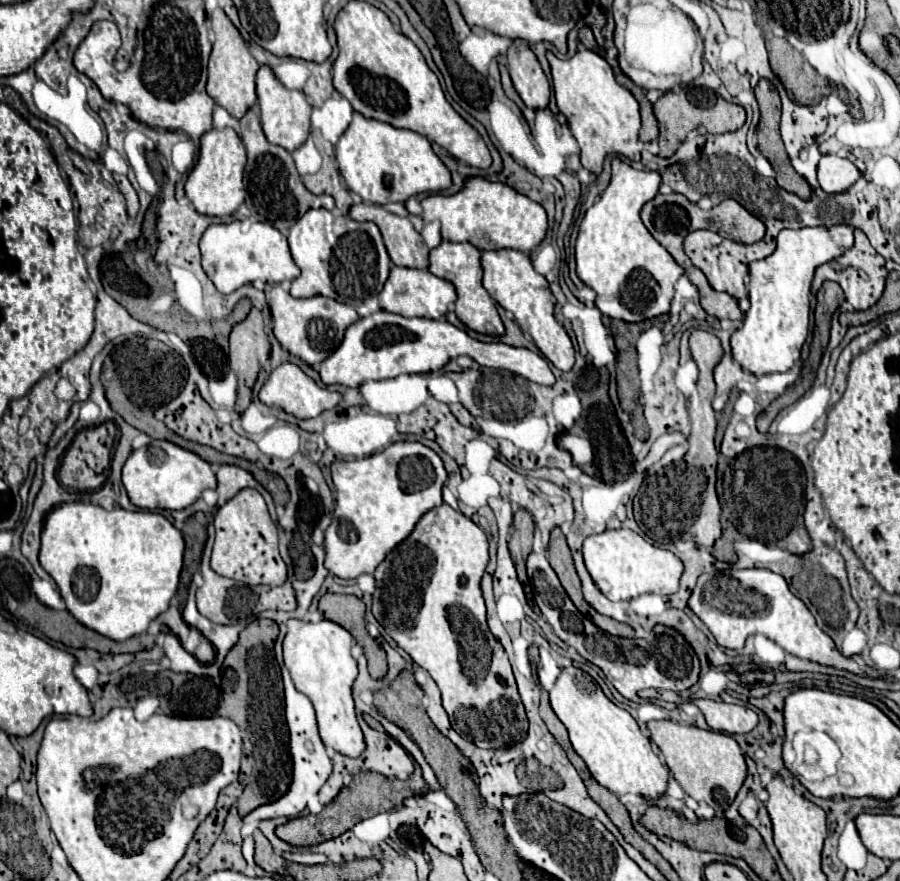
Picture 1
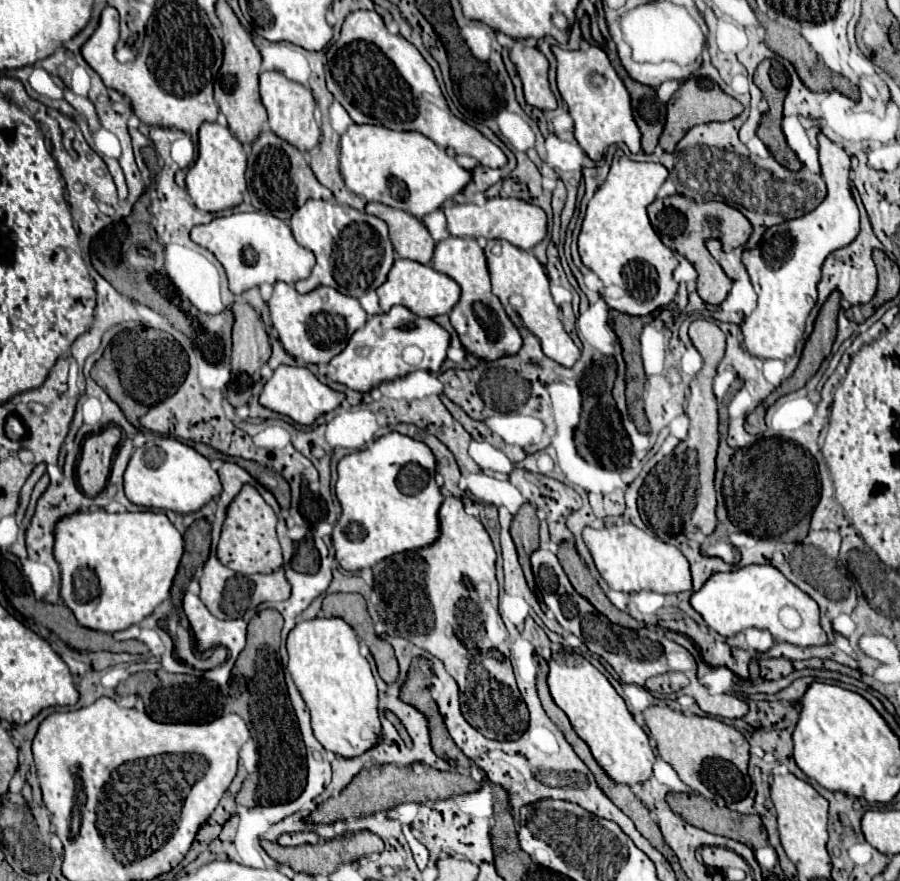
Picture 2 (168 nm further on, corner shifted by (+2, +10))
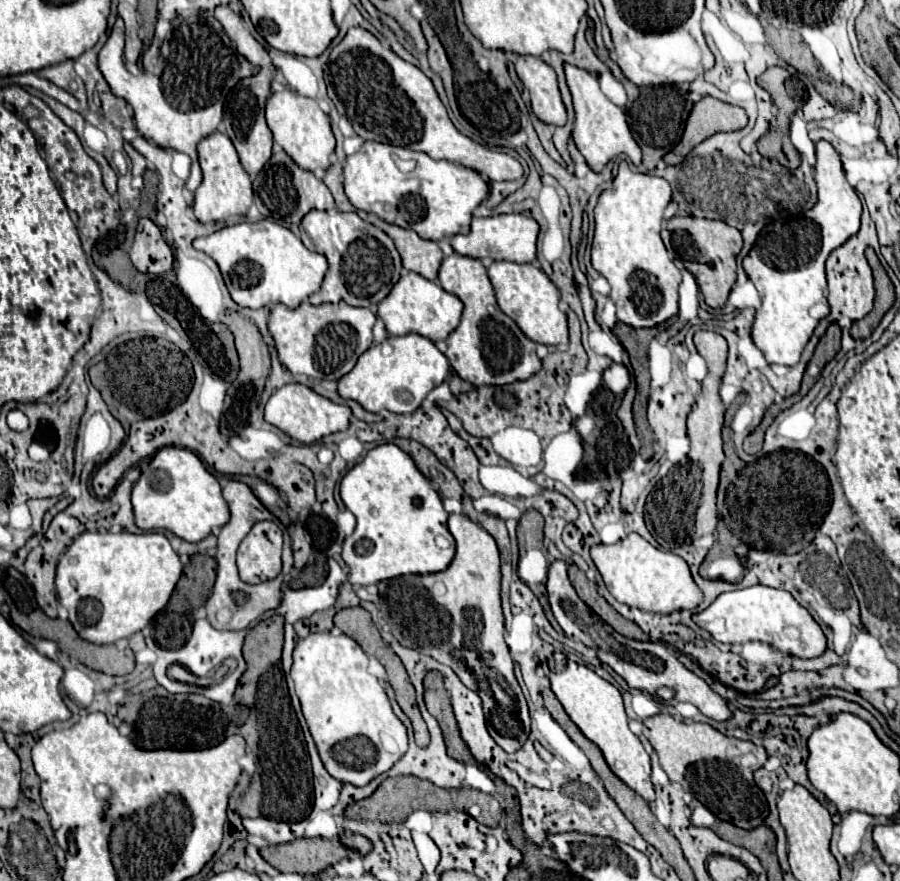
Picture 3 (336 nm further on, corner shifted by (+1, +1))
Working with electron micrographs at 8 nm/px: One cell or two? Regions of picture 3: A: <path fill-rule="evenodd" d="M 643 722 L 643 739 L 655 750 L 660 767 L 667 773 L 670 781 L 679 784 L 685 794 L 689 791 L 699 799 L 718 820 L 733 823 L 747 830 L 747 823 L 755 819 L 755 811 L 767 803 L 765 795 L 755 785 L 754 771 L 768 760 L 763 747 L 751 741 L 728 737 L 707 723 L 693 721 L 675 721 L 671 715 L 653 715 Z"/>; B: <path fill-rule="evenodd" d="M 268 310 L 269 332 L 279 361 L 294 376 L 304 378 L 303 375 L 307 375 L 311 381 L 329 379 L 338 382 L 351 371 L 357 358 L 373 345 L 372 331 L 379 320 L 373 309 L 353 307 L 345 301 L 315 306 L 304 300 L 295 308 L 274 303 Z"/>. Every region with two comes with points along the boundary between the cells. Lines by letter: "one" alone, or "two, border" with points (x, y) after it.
A: one
B: one

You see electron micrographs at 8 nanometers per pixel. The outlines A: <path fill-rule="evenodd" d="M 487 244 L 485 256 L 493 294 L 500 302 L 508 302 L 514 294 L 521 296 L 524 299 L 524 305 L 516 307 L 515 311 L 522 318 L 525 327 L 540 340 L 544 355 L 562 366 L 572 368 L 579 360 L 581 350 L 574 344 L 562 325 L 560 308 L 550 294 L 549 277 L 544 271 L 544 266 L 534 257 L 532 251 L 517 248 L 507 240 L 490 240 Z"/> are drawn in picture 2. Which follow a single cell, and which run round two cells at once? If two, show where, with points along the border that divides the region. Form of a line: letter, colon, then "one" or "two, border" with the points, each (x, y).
A: one

